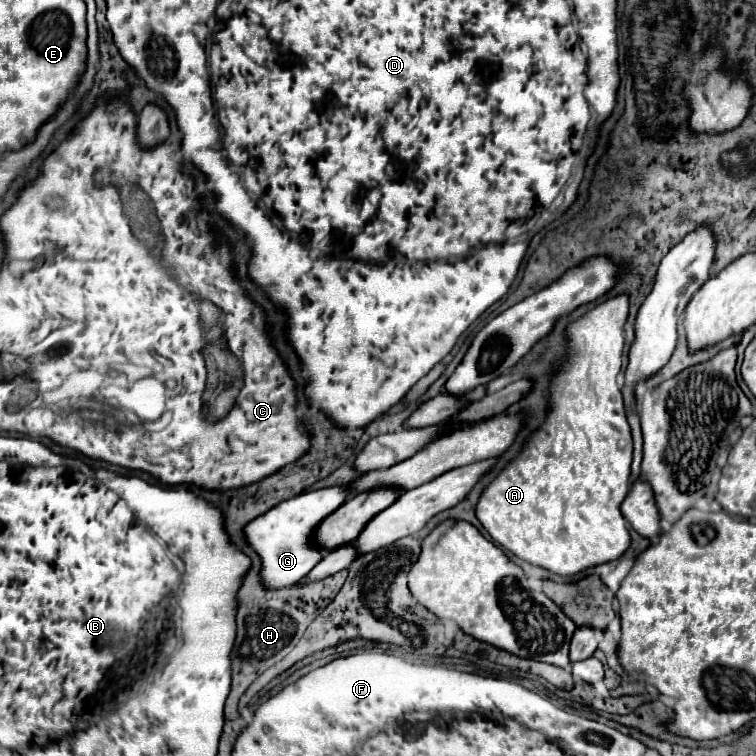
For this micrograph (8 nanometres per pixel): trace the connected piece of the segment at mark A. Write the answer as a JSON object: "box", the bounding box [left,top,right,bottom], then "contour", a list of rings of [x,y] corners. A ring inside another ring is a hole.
{"box":[476,295,632,577],"contour":[[[620,295],[590,309],[568,327],[568,365],[552,381],[552,409],[546,425],[528,439],[518,459],[484,489],[476,505],[478,521],[502,549],[562,577],[574,577],[590,567],[616,561],[630,547],[630,533],[620,505],[628,495],[632,435],[616,379],[622,363],[626,317],[628,297]]]}

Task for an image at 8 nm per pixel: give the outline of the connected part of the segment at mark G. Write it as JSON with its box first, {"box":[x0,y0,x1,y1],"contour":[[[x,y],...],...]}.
{"box":[246,485,350,589],"contour":[[[334,485],[316,491],[306,491],[298,497],[278,503],[268,513],[260,515],[258,519],[246,525],[246,537],[262,557],[262,579],[266,587],[282,589],[286,585],[298,583],[304,575],[308,575],[308,571],[312,571],[312,567],[316,567],[316,563],[320,563],[324,551],[320,551],[312,543],[312,533],[316,531],[320,521],[326,519],[326,515],[336,511],[336,507],[340,507],[340,503],[350,497],[350,493],[350,485]]]}

